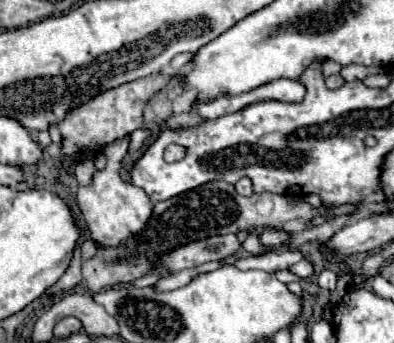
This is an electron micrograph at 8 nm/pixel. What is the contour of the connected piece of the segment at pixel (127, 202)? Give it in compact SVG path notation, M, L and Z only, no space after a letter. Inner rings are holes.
M125 136L125 138L119 138L119 140L103 146L103 152L107 152L107 166L103 170L95 170L91 182L87 186L79 186L79 190L77 190L77 204L83 210L83 220L87 222L91 238L97 244L119 246L123 240L139 234L145 228L147 220L151 218L153 204L151 204L149 196L141 188L137 188L129 182L123 182L119 178L117 160L121 160L127 154L129 140L131 138Z

